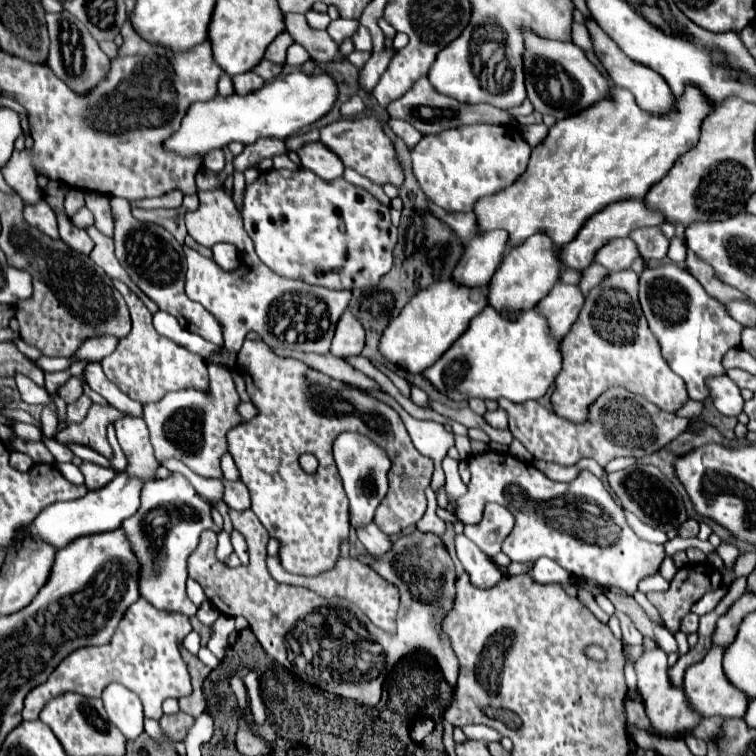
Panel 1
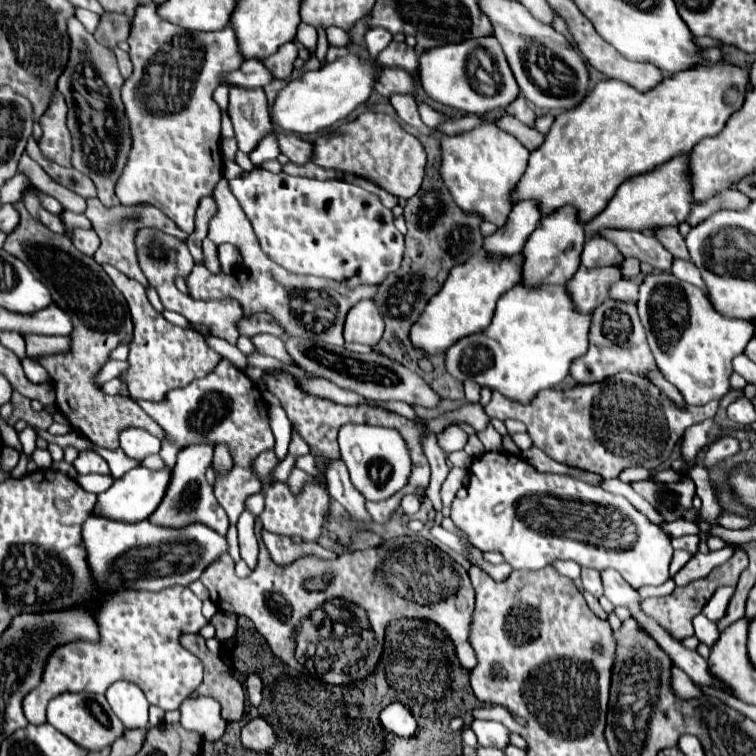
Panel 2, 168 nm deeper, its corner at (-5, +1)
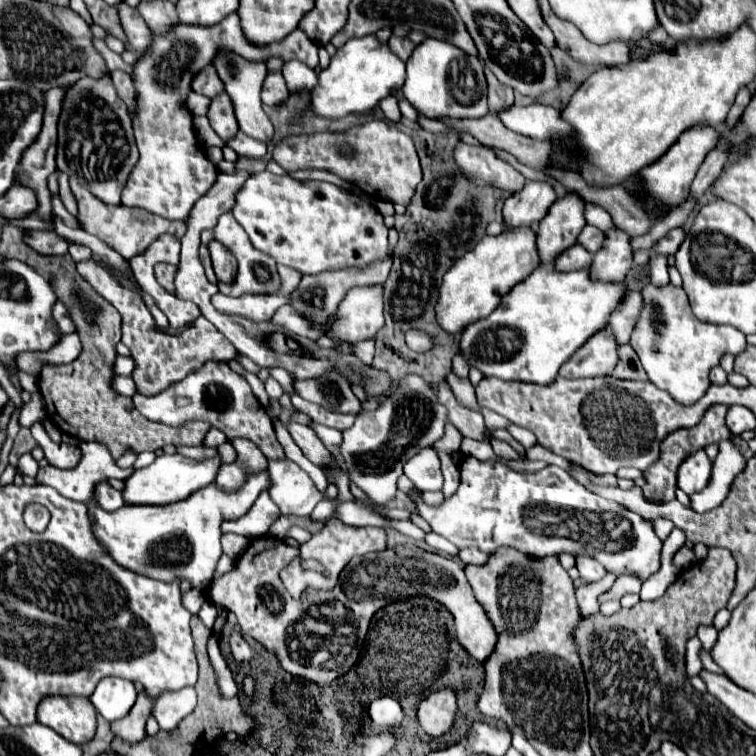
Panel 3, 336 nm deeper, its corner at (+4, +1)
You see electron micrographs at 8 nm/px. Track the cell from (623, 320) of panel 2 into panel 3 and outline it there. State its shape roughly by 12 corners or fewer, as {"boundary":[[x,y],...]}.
{"boundary":[[612,329],[592,335],[562,367],[566,379],[610,375]]}

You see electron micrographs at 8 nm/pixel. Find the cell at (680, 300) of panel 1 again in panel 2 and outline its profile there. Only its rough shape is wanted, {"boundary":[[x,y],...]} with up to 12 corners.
{"boundary":[[645,275],[637,307],[687,405],[731,389],[755,335],[699,287]]}

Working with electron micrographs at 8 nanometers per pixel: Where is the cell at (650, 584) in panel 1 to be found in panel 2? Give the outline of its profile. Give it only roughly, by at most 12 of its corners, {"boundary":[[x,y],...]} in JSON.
{"boundary":[[725,545],[707,555],[695,553],[673,577],[677,587],[725,563],[737,547]]}

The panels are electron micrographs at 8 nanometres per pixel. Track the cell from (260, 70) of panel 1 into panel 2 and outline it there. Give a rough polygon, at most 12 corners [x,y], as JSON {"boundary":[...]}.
{"boundary":[[257,59],[227,73],[227,85],[265,87],[271,71]]}

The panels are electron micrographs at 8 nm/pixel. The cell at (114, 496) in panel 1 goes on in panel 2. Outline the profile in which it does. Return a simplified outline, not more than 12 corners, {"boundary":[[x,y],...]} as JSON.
{"boundary":[[131,469],[97,497],[91,515],[143,521],[171,469]]}

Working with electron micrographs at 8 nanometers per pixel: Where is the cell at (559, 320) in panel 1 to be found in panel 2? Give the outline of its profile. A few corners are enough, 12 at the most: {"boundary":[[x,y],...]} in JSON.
{"boundary":[[619,265],[577,271],[567,293],[577,313],[593,313],[619,281]]}

